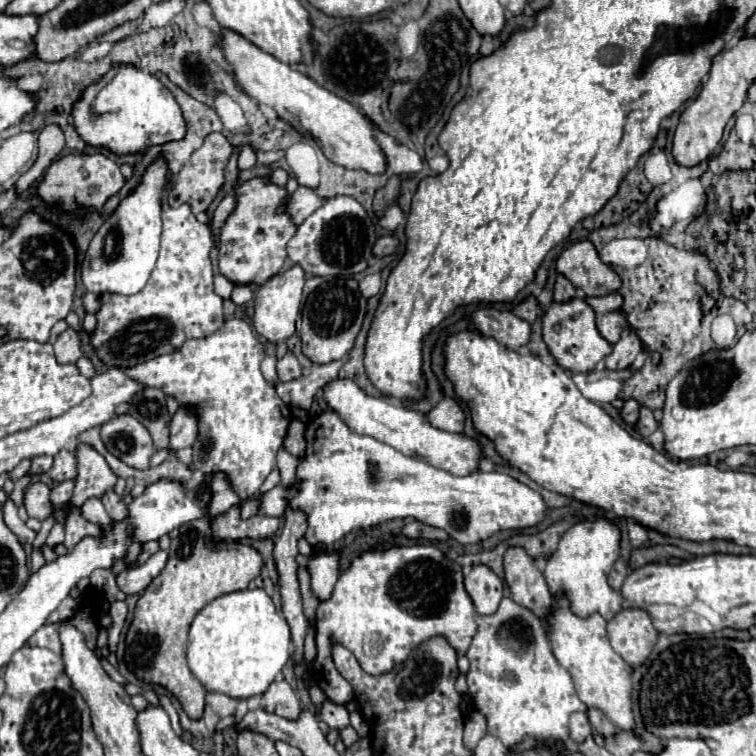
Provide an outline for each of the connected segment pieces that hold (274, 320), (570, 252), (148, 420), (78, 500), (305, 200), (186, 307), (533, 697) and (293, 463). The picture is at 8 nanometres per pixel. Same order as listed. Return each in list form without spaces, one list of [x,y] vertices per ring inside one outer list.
[[[295,264],[289,270],[267,280],[263,286],[259,286],[259,290],[255,294],[255,314],[253,314],[251,322],[253,322],[255,330],[269,342],[281,342],[295,334],[295,322],[301,312],[303,284],[305,284],[305,272],[299,264]]]
[[[589,240],[571,244],[557,258],[555,270],[563,274],[585,296],[605,296],[621,286],[621,278],[603,264]]]
[[[143,388],[133,400],[129,402],[131,410],[129,414],[145,428],[149,430],[153,444],[157,450],[169,446],[169,424],[171,424],[171,414],[165,406],[165,394],[157,388]]]
[[[89,444],[77,446],[77,478],[75,490],[69,500],[71,506],[81,506],[87,498],[101,498],[117,482],[117,476],[105,462],[105,458]]]
[[[299,186],[299,188],[291,194],[289,212],[291,212],[295,224],[301,224],[301,220],[305,220],[309,214],[313,214],[321,204],[323,204],[323,198],[319,198],[313,188]]]
[[[187,204],[179,208],[165,208],[163,214],[163,234],[161,234],[161,252],[159,260],[155,264],[155,270],[151,272],[151,278],[147,286],[133,294],[133,296],[121,296],[121,294],[103,294],[101,296],[101,310],[95,314],[97,316],[97,328],[91,336],[91,346],[97,350],[97,356],[109,366],[133,366],[145,360],[151,360],[155,356],[169,354],[189,338],[205,338],[213,334],[217,328],[223,324],[223,300],[213,292],[213,270],[211,270],[211,260],[209,260],[209,250],[211,250],[211,234],[209,226],[197,222],[193,216],[191,208]]]
[[[503,598],[497,612],[489,616],[477,616],[477,634],[473,636],[473,642],[467,650],[467,658],[471,664],[467,672],[469,696],[477,712],[481,712],[487,720],[487,734],[497,736],[505,746],[517,744],[527,734],[541,740],[567,740],[569,716],[587,708],[577,698],[569,672],[565,672],[565,668],[561,668],[553,656],[543,620],[511,598]]]
[[[283,448],[277,454],[277,468],[281,472],[281,482],[283,484],[293,484],[295,482],[295,468],[297,468],[299,458],[291,456],[289,452],[285,452]]]

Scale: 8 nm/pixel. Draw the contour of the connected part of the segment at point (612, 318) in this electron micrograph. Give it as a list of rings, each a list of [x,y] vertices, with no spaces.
[[[607,312],[597,320],[597,330],[609,344],[615,344],[625,328],[627,328],[627,320],[621,312]]]

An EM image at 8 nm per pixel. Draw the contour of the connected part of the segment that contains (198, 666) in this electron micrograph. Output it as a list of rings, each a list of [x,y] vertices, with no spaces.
[[[261,588],[237,590],[215,598],[195,616],[189,630],[187,660],[191,672],[207,690],[237,700],[263,694],[289,658],[289,626],[275,612],[271,598]]]

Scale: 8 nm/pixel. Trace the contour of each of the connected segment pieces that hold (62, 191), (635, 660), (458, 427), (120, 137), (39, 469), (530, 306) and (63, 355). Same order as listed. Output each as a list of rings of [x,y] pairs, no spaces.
[[[71,154],[71,156],[57,160],[55,164],[51,164],[45,178],[41,180],[41,184],[37,188],[33,188],[33,192],[39,194],[49,204],[59,202],[65,210],[75,212],[75,210],[79,210],[79,206],[85,206],[89,210],[101,208],[123,186],[125,186],[125,178],[121,176],[119,166],[113,160],[109,160],[107,156],[103,156],[103,154],[93,154],[93,156]]]
[[[627,608],[607,622],[607,636],[613,650],[631,666],[639,666],[651,654],[657,642],[657,630],[645,610]]]
[[[443,398],[431,412],[425,414],[427,422],[445,432],[463,432],[465,414],[453,398]]]
[[[117,66],[97,84],[85,90],[85,96],[73,106],[77,134],[95,148],[107,148],[117,156],[137,154],[149,146],[161,146],[185,138],[185,118],[171,92],[155,78],[135,66]]]
[[[37,456],[33,458],[33,464],[31,464],[31,474],[45,474],[49,472],[49,468],[53,466],[53,458],[51,456]]]
[[[527,296],[523,302],[519,302],[515,308],[513,308],[513,314],[527,320],[529,324],[539,316],[539,304],[533,296]]]
[[[67,328],[63,334],[59,334],[55,346],[55,356],[61,364],[67,362],[77,362],[81,358],[81,346],[79,346],[79,336],[73,328]]]

